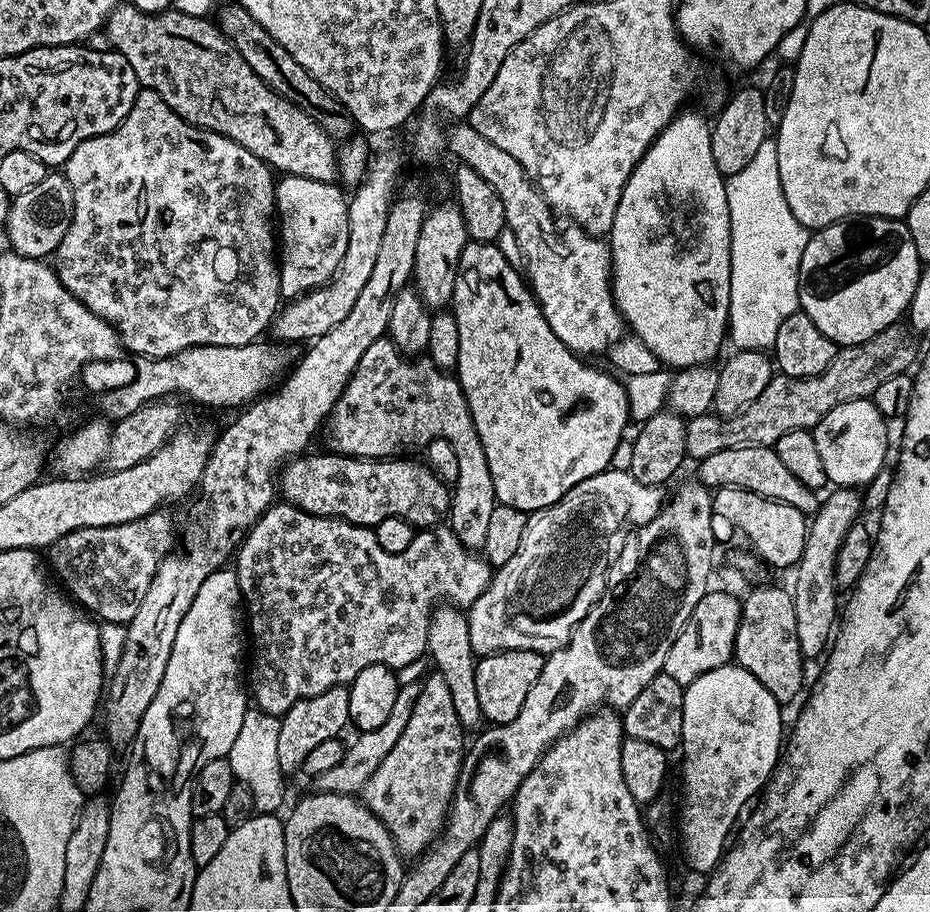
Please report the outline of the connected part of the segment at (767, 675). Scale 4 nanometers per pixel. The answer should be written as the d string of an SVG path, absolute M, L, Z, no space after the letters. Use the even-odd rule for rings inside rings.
M756 588L740 605L738 634L734 642L734 660L741 668L750 670L781 706L788 703L804 688L806 657L798 646L798 625L794 618L792 593L784 588Z

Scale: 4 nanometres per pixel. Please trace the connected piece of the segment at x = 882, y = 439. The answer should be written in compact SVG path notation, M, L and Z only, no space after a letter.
M871 399L842 402L826 414L811 429L822 467L826 469L829 481L841 488L863 489L880 470L885 468L888 456L888 424Z

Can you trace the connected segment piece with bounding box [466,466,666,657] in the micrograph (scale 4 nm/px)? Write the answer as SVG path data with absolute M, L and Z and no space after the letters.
M612 466L609 467L607 472L599 472L594 474L594 478L586 478L586 482L578 482L578 486L571 488L565 496L558 502L554 502L549 508L529 512L526 530L522 534L522 542L518 545L514 558L510 558L510 562L506 562L506 566L493 571L492 581L486 586L484 593L472 603L471 608L467 609L470 646L476 652L477 657L490 656L493 652L509 652L510 650L530 650L541 654L559 650L572 637L572 631L580 625L582 618L586 618L586 614L598 602L601 591L608 579L608 570L612 567L612 561L618 551L618 545L627 540L630 535L628 524L632 524L631 526L649 524L659 514L662 505L665 503L666 492L664 496L664 491L663 487L646 486L642 482L638 482L638 478L631 476L627 470L620 469L619 472L616 466Z

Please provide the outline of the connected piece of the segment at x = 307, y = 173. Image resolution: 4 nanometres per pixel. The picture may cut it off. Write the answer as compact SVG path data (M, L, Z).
M122 2L108 16L106 31L113 49L120 52L126 62L130 62L141 89L158 94L186 123L240 143L263 164L285 176L301 176L327 184L337 179L337 141L328 136L318 122L298 110L294 102L286 102L286 98L270 90L270 86L266 86L266 82L262 82L262 78L258 78L258 74L246 66L240 51L221 34L211 19L175 10L143 12L130 2Z

